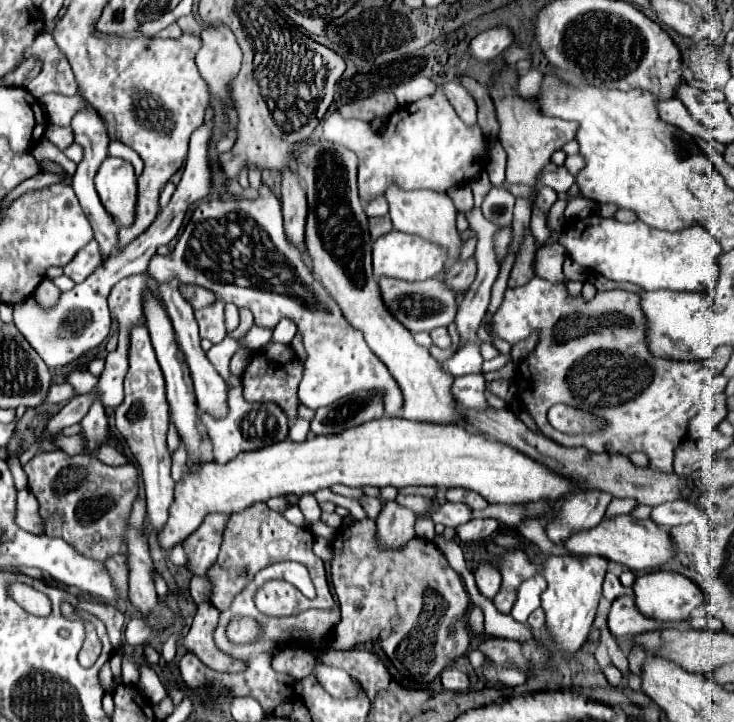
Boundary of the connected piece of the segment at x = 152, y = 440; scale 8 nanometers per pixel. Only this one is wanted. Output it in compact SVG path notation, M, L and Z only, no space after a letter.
M137 325L131 329L129 341L129 371L125 377L125 399L115 411L115 427L127 441L135 461L141 469L147 497L147 523L157 535L169 517L169 507L173 503L175 483L171 479L171 457L167 451L165 435L169 425L169 405L165 399L165 381L159 369L151 337L145 325Z

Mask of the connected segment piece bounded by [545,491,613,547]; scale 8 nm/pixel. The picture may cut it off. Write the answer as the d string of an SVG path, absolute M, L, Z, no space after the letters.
M583 491L575 493L559 511L557 515L547 523L545 533L547 537L561 545L575 533L593 529L601 523L603 513L611 501L611 493L605 491Z

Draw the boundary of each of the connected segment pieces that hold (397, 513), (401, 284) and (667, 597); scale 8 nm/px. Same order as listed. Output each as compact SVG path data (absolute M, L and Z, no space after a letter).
M385 503L377 517L377 537L385 547L401 547L415 537L415 513L399 503Z
M379 277L379 289L381 289L381 297L383 303L387 305L389 313L401 321L405 325L405 329L409 329L411 333L417 331L431 331L435 327L447 327L457 313L457 305L455 305L455 293L449 291L443 281L439 279L427 279L427 281L399 281L393 277Z
M653 571L653 573L639 575L635 579L633 591L635 591L635 605L639 607L639 611L659 621L685 621L689 613L705 601L705 595L699 585L671 571Z

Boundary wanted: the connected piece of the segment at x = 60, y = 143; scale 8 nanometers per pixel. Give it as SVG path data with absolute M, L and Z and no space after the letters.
M49 124L45 132L48 134L48 140L55 143L59 149L65 149L73 143L73 133L69 127L55 127L55 125Z

